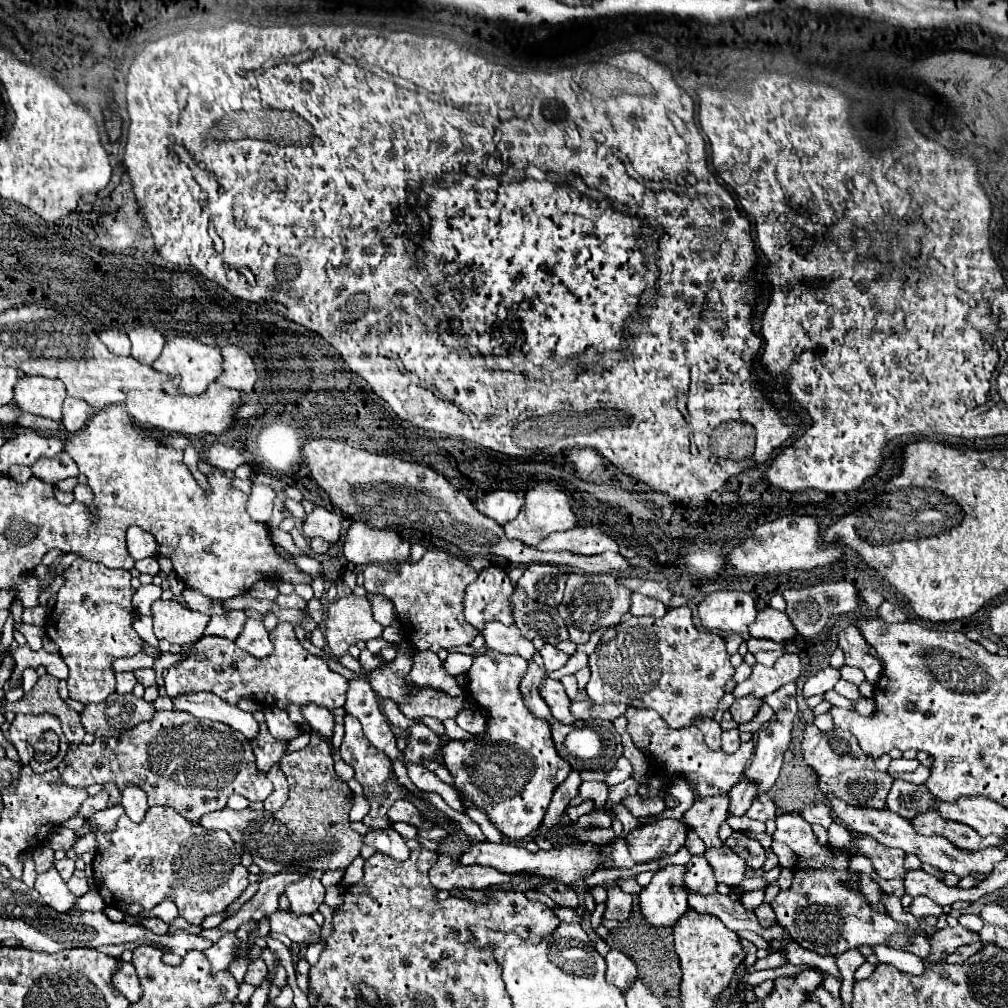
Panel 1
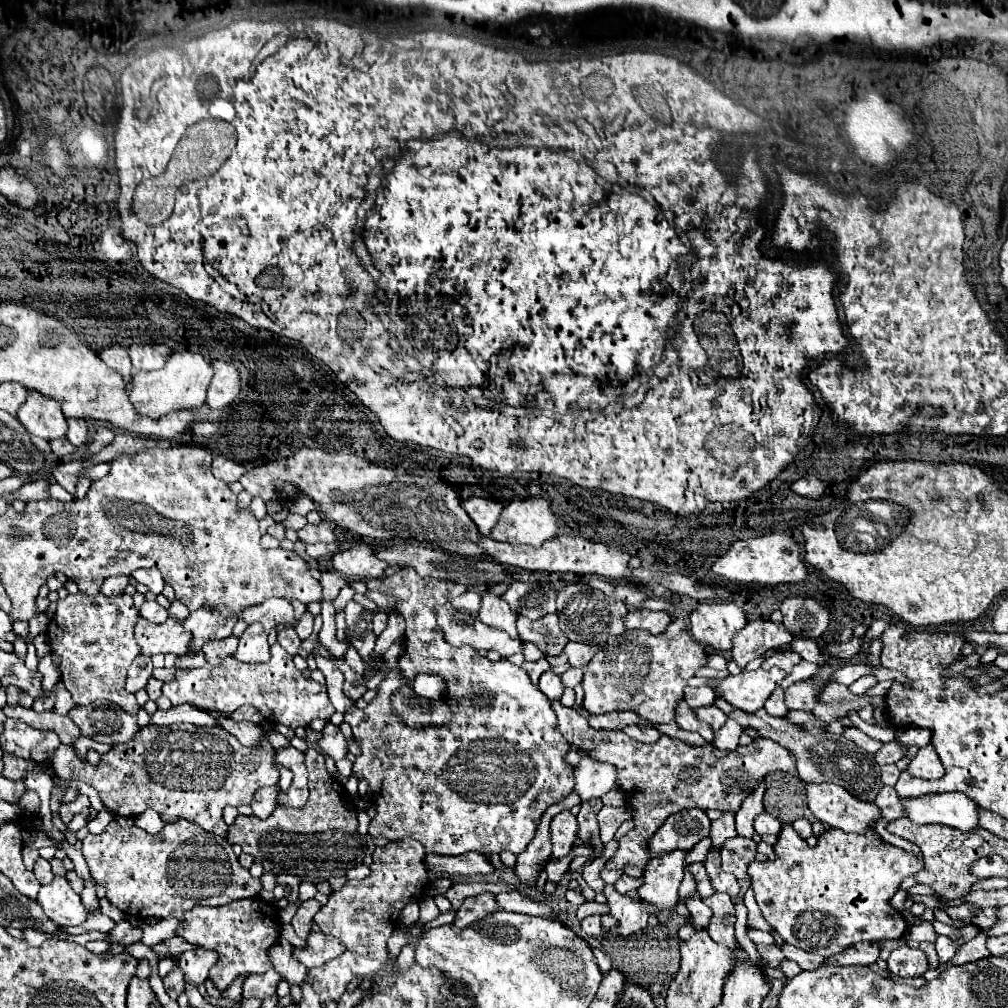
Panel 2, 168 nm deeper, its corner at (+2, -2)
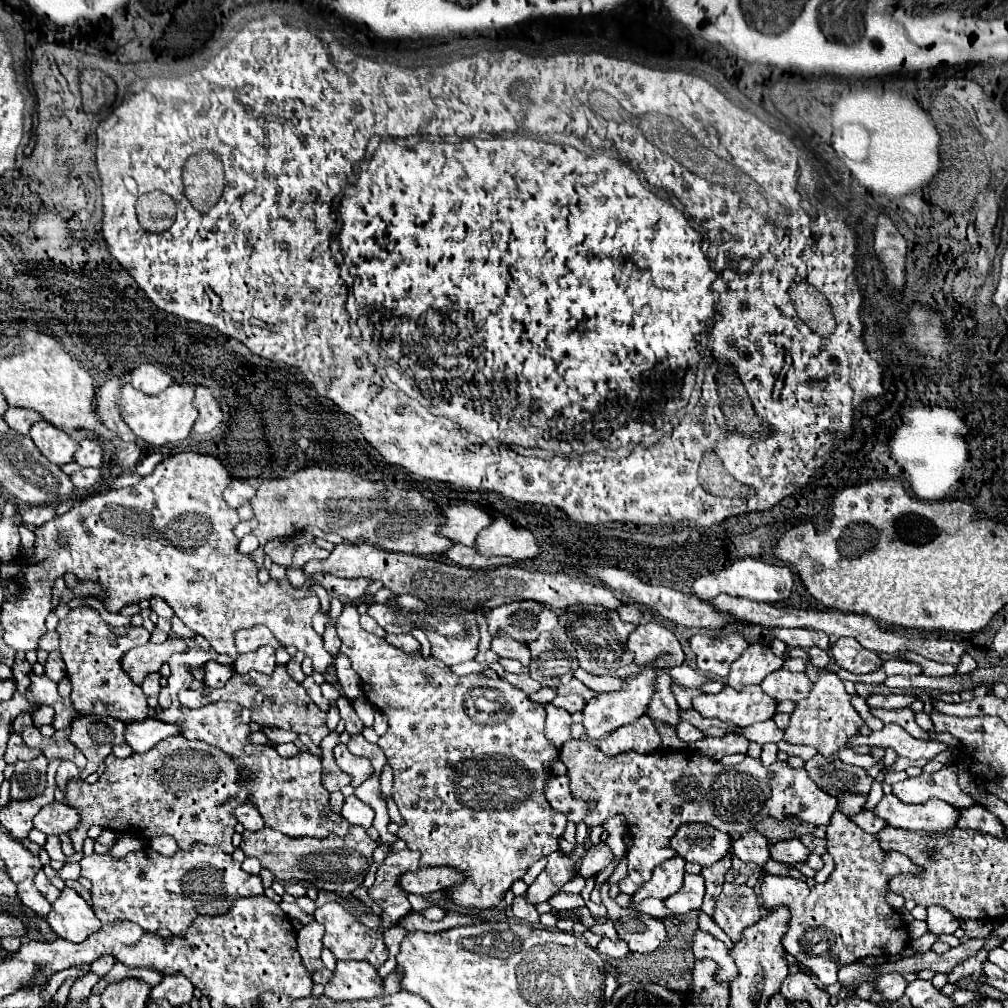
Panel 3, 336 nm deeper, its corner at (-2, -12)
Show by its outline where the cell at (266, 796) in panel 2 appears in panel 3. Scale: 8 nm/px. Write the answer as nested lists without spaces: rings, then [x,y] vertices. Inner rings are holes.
[[[242,804],[242,806],[238,806],[236,810],[234,810],[234,818],[246,828],[246,830],[262,830],[264,826],[262,826],[262,816],[258,814],[258,810],[254,810],[254,806],[246,806],[246,804]]]

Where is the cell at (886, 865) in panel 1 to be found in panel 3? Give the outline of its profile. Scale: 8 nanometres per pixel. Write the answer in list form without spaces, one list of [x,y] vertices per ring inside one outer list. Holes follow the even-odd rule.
[[[834,812],[826,830],[828,852],[834,858],[836,870],[826,884],[808,888],[806,882],[790,876],[766,874],[760,884],[760,900],[768,912],[786,904],[792,912],[788,934],[782,944],[788,954],[808,966],[824,986],[832,986],[838,968],[844,964],[860,962],[866,956],[896,956],[910,938],[900,914],[886,902],[888,882],[894,874],[920,874],[910,858],[898,852],[884,854],[876,836],[866,834],[854,826],[842,812]]]

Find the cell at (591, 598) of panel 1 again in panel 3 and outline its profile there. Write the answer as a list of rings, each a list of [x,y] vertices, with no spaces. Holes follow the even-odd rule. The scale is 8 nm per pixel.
[[[614,610],[608,612],[578,612],[568,616],[568,624],[566,624],[566,632],[570,634],[570,642],[578,652],[578,662],[580,668],[596,674],[596,676],[610,676],[616,670],[632,664],[634,654],[630,654],[630,650],[626,650],[626,642],[630,632],[636,630],[636,624],[628,624],[622,622],[618,618],[618,614]]]

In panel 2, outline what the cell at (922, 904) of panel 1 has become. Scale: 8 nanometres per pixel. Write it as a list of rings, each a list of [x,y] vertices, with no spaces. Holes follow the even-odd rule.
[[[920,922],[920,924],[916,924],[916,926],[910,926],[908,930],[906,930],[906,934],[904,934],[904,940],[906,942],[936,942],[936,932],[934,932],[934,928],[932,928],[932,924],[930,922]]]

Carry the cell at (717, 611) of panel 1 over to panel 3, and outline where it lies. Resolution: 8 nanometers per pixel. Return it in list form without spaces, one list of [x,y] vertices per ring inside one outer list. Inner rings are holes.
[[[696,632],[690,638],[692,652],[696,654],[698,670],[726,678],[730,672],[730,664],[742,656],[748,642],[740,634],[722,634],[722,638],[710,638],[710,634]]]

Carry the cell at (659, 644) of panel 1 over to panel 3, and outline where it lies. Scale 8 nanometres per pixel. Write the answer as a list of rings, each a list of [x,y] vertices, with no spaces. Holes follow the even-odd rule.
[[[644,668],[644,674],[632,674],[624,680],[620,692],[610,692],[610,694],[596,694],[592,702],[588,702],[582,710],[582,724],[586,730],[586,736],[590,740],[600,740],[612,734],[616,728],[626,726],[640,718],[646,712],[646,706],[654,694],[654,680],[656,680],[656,670],[654,668]]]

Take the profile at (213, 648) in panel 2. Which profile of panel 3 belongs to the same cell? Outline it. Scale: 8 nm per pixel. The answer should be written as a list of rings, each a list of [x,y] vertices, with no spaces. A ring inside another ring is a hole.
[[[214,660],[204,664],[204,684],[210,688],[222,688],[230,676],[232,668],[226,664],[218,664]]]

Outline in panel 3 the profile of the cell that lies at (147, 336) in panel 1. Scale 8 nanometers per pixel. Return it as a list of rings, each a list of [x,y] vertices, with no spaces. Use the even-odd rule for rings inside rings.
[[[142,364],[142,366],[138,366],[136,370],[132,370],[132,374],[130,374],[132,378],[130,378],[130,384],[136,388],[136,390],[140,390],[140,392],[144,392],[144,394],[150,394],[150,396],[156,396],[156,394],[160,394],[160,392],[164,392],[174,380],[162,370],[162,368],[158,368],[156,364]]]

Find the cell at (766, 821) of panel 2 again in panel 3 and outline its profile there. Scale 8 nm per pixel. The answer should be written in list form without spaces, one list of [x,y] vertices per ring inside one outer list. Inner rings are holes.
[[[786,840],[786,842],[776,842],[770,846],[772,858],[784,864],[804,864],[810,856],[810,850],[798,840]]]

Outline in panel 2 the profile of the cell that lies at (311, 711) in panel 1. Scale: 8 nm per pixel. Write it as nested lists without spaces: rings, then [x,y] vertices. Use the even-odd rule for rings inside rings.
[[[328,722],[322,732],[320,732],[320,740],[318,740],[318,746],[322,748],[322,752],[334,760],[340,760],[346,756],[348,752],[348,746],[346,746],[346,740],[340,732],[338,726],[334,726],[332,722]]]

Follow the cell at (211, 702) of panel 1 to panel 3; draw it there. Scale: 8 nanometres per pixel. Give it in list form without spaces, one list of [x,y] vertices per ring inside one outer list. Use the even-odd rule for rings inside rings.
[[[142,720],[142,722],[130,722],[124,730],[124,742],[134,750],[134,754],[144,754],[150,750],[150,746],[158,744],[160,740],[176,734],[174,726],[168,722],[158,720]]]

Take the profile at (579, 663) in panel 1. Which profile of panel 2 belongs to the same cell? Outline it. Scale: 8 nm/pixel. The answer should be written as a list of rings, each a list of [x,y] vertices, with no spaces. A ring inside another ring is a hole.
[[[576,666],[576,668],[568,668],[564,674],[562,674],[562,682],[564,682],[564,686],[568,686],[568,688],[574,688],[576,684],[580,684],[582,682],[582,672],[584,668],[582,666]]]

